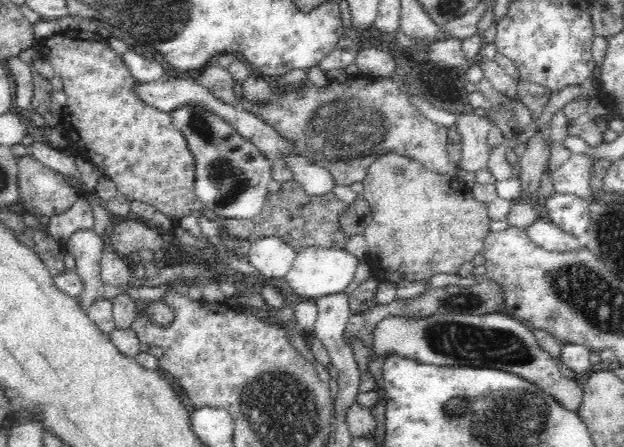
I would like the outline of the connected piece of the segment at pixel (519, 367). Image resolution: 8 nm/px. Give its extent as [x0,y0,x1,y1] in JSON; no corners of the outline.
[372,311,583,412]

